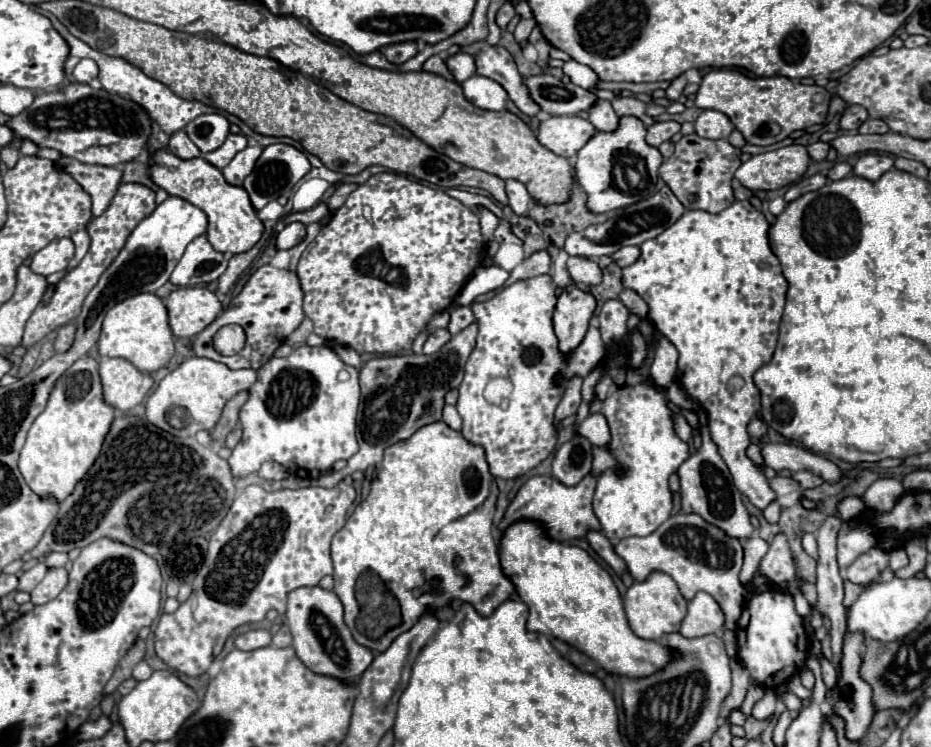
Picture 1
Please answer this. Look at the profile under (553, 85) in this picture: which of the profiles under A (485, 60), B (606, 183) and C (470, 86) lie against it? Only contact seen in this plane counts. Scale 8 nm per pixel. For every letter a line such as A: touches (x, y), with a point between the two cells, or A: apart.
A: touches (530, 96)
B: apart
C: apart

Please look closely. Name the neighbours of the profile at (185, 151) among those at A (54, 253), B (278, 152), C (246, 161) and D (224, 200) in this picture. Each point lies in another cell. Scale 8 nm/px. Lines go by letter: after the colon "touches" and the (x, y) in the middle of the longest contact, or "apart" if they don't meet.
A: apart
B: apart
C: apart
D: touches (181, 157)

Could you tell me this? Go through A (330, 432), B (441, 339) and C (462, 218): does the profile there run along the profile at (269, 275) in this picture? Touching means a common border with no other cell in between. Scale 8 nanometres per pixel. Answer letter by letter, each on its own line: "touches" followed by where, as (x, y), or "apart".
A: touches (264, 363)
B: apart
C: touches (302, 291)

